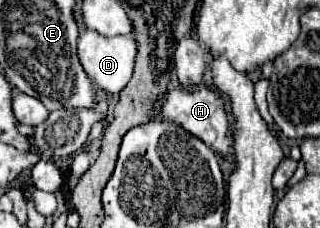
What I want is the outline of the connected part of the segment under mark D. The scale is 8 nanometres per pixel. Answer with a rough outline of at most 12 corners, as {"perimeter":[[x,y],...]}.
{"perimeter":[[132,35],[78,37],[78,59],[96,89],[120,93],[132,77]]}

